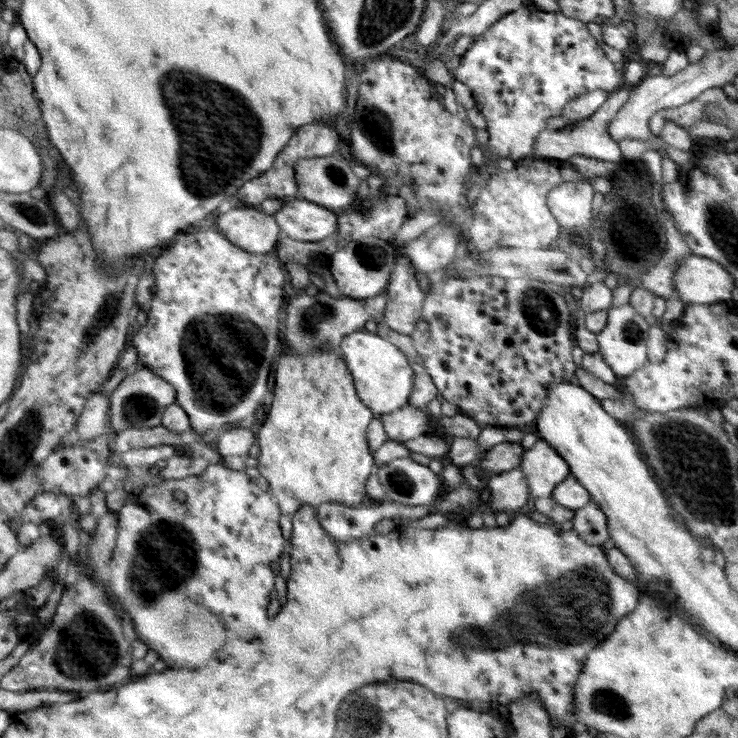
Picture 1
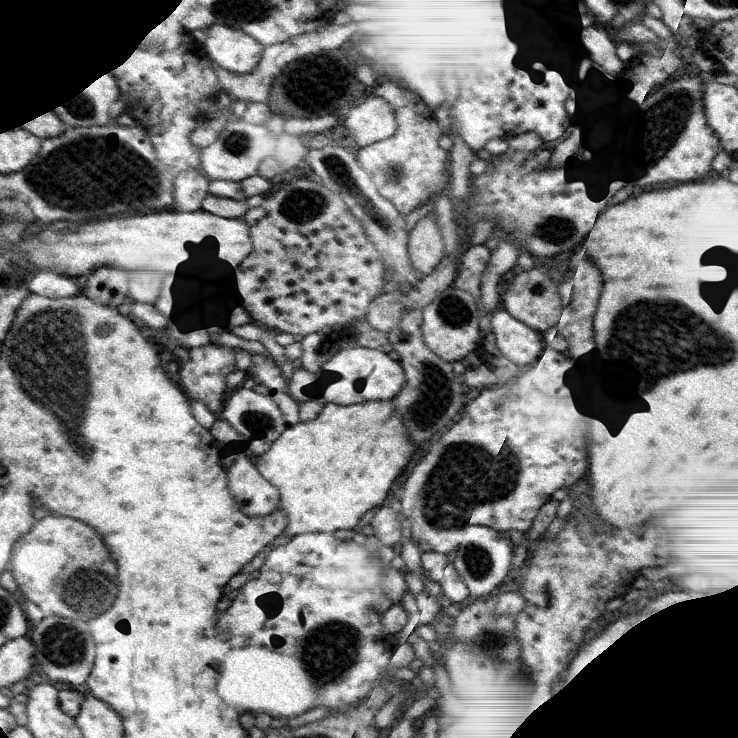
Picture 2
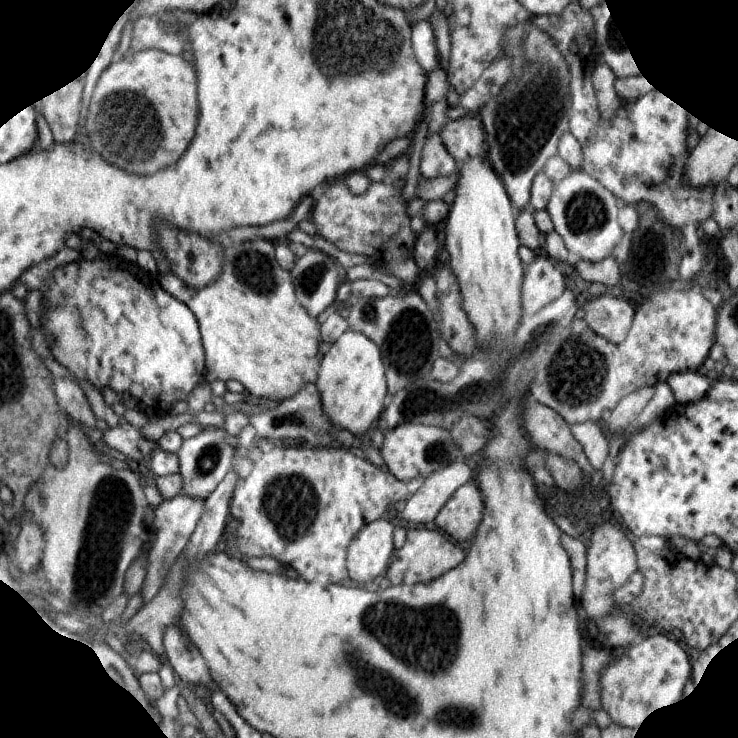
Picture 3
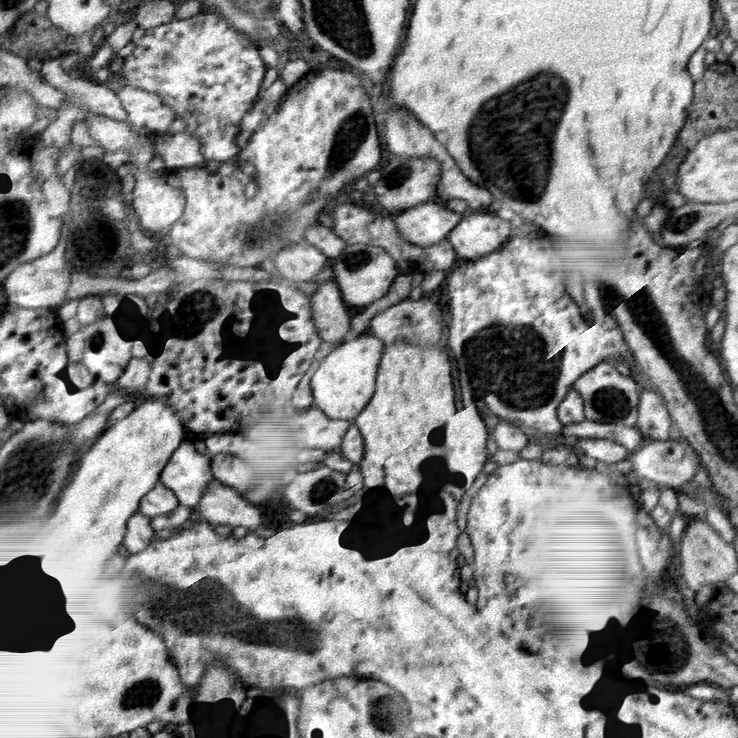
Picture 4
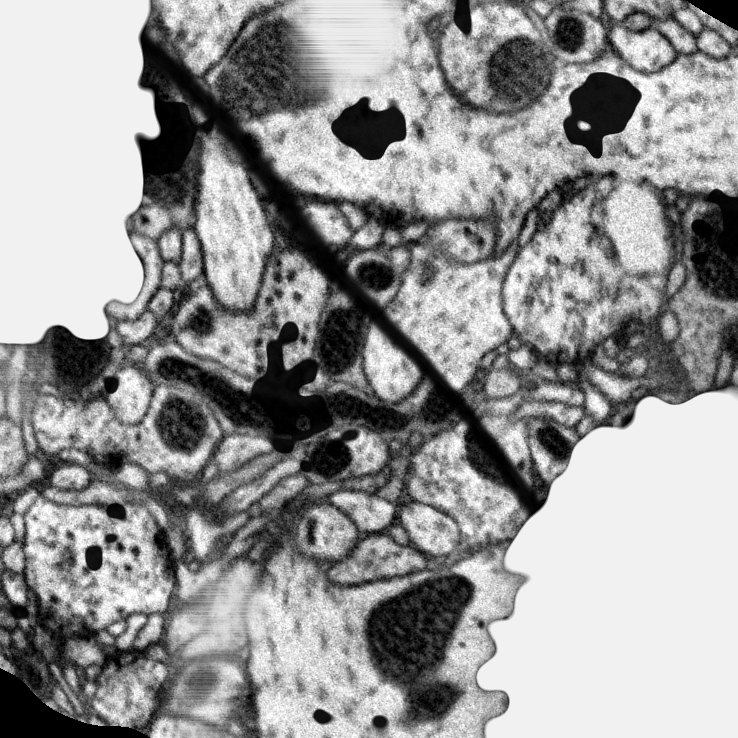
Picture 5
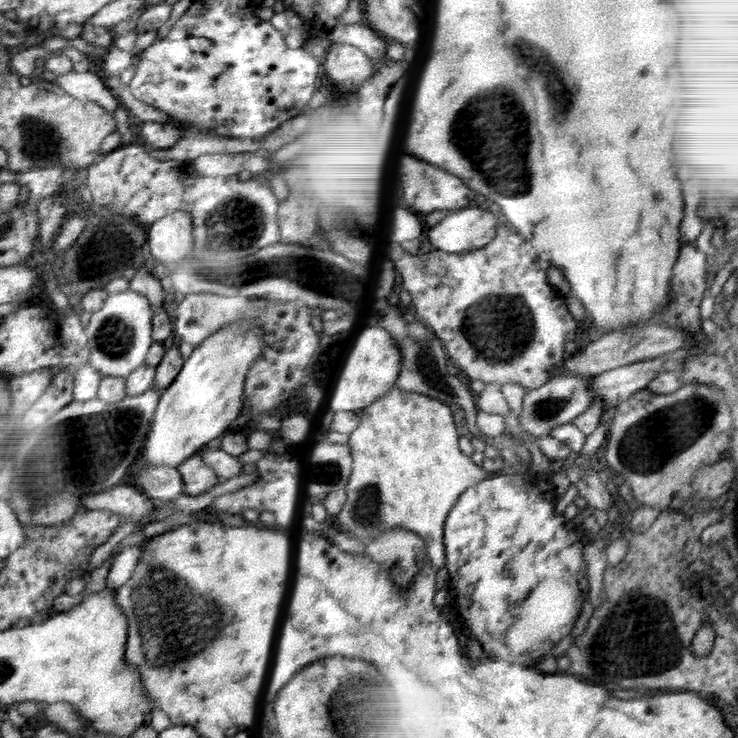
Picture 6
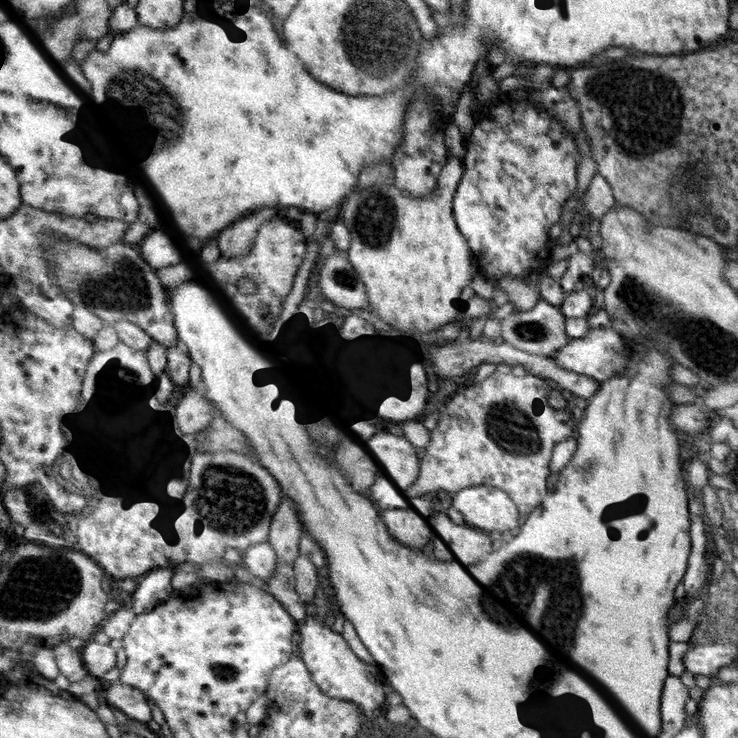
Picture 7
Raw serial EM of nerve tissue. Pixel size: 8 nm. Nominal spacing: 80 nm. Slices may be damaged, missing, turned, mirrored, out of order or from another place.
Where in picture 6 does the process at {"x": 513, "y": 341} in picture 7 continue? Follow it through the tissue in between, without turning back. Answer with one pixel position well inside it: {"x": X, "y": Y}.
{"x": 566, "y": 397}

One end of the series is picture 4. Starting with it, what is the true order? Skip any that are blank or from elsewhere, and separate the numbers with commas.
4, 1, 2, 5, 6, 3, 7

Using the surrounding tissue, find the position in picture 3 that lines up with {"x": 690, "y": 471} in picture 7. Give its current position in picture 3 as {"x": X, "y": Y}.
{"x": 189, "y": 662}

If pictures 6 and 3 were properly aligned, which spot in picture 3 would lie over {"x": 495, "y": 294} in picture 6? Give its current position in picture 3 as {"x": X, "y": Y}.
{"x": 309, "y": 524}

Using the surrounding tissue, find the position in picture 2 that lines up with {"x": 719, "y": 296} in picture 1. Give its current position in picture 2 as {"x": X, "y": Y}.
{"x": 216, "y": 52}

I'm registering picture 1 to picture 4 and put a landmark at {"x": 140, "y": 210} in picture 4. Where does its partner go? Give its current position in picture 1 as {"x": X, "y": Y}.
{"x": 587, "y": 204}

